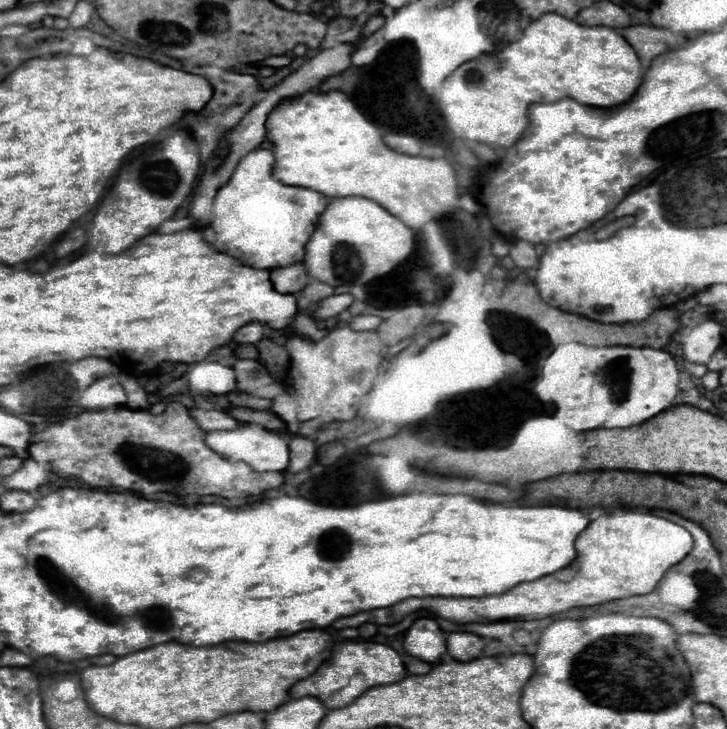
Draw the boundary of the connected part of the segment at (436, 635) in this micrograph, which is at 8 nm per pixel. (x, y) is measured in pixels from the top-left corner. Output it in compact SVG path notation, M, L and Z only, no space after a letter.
M433 618L415 620L405 634L403 648L407 654L429 664L439 664L447 656L445 636Z

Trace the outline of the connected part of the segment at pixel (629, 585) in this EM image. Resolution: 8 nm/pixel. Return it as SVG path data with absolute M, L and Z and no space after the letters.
M629 510L625 514L605 514L605 516L599 516L597 520L591 520L587 528L579 532L575 544L577 544L575 546L577 558L569 568L561 568L563 572L553 572L533 582L517 584L517 588L511 588L501 596L407 598L391 608L379 608L379 610L361 612L355 616L339 618L333 622L333 628L335 630L357 628L365 622L379 624L379 626L393 626L401 622L409 612L415 612L421 608L457 624L467 624L467 622L483 624L483 622L499 622L499 620L541 620L579 606L597 606L615 598L649 594L663 578L663 574L689 554L693 546L693 538L683 526L677 526L665 518L659 518L647 512Z

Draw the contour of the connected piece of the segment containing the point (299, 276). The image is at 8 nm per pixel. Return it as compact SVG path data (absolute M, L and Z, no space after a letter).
M301 264L273 268L269 270L269 280L273 280L273 288L281 294L297 294L309 284L309 276Z

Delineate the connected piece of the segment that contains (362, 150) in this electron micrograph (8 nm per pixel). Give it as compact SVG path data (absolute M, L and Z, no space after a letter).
M339 90L281 100L269 112L265 130L275 156L273 178L287 186L311 188L329 198L369 198L413 230L457 210L459 186L453 166L445 158L431 160L391 150L377 134L377 126Z

